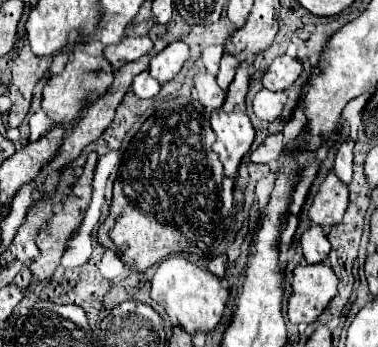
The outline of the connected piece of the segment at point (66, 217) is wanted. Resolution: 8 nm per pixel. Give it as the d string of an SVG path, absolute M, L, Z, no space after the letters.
M91 152L89 158L87 158L87 162L85 162L83 174L79 176L79 180L77 180L75 186L73 186L73 194L63 200L63 212L55 214L55 216L39 230L37 246L39 246L39 250L41 250L41 256L31 264L31 272L33 272L33 276L35 276L37 280L51 280L53 274L55 274L55 270L61 266L61 256L63 256L63 252L65 252L65 246L67 246L67 242L71 240L73 232L75 232L75 230L79 228L79 224L83 222L83 214L87 212L87 206L89 206L89 202L91 202L91 192L93 192L91 182L93 182L93 174L95 174L97 160L99 160L97 152Z

